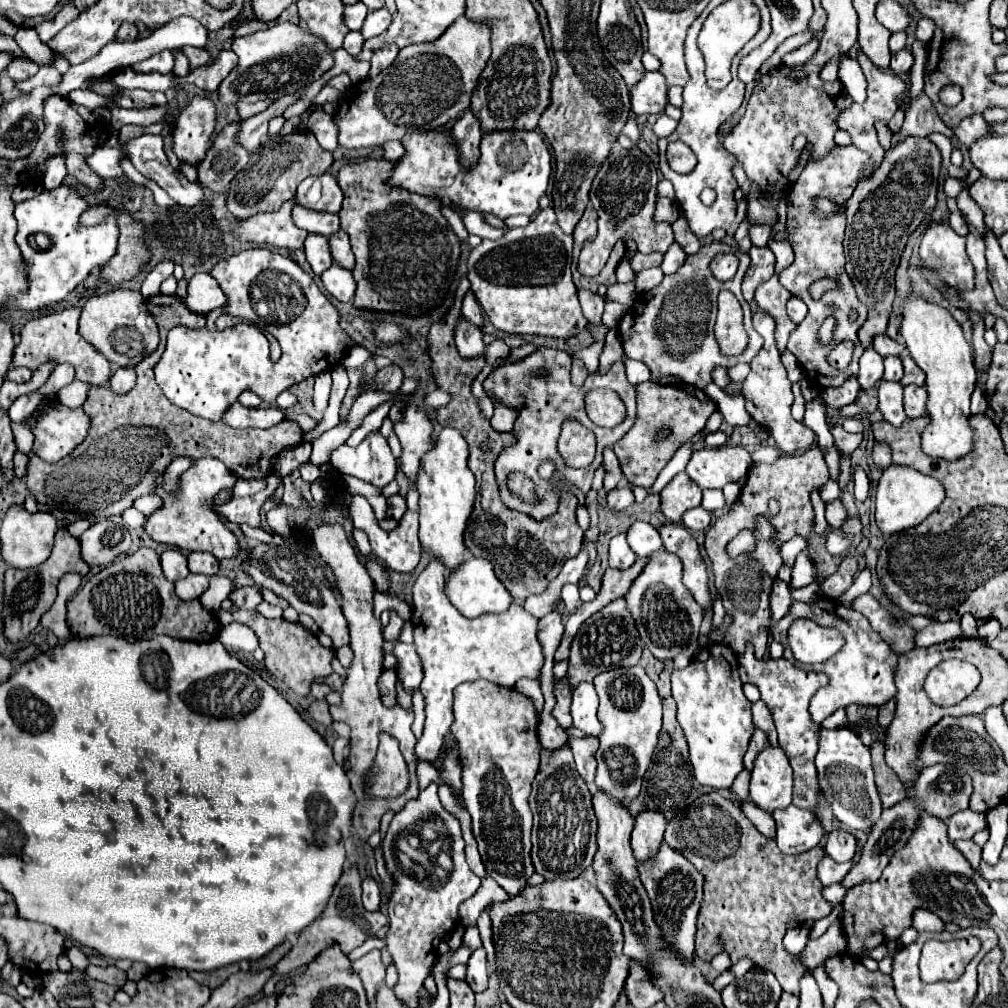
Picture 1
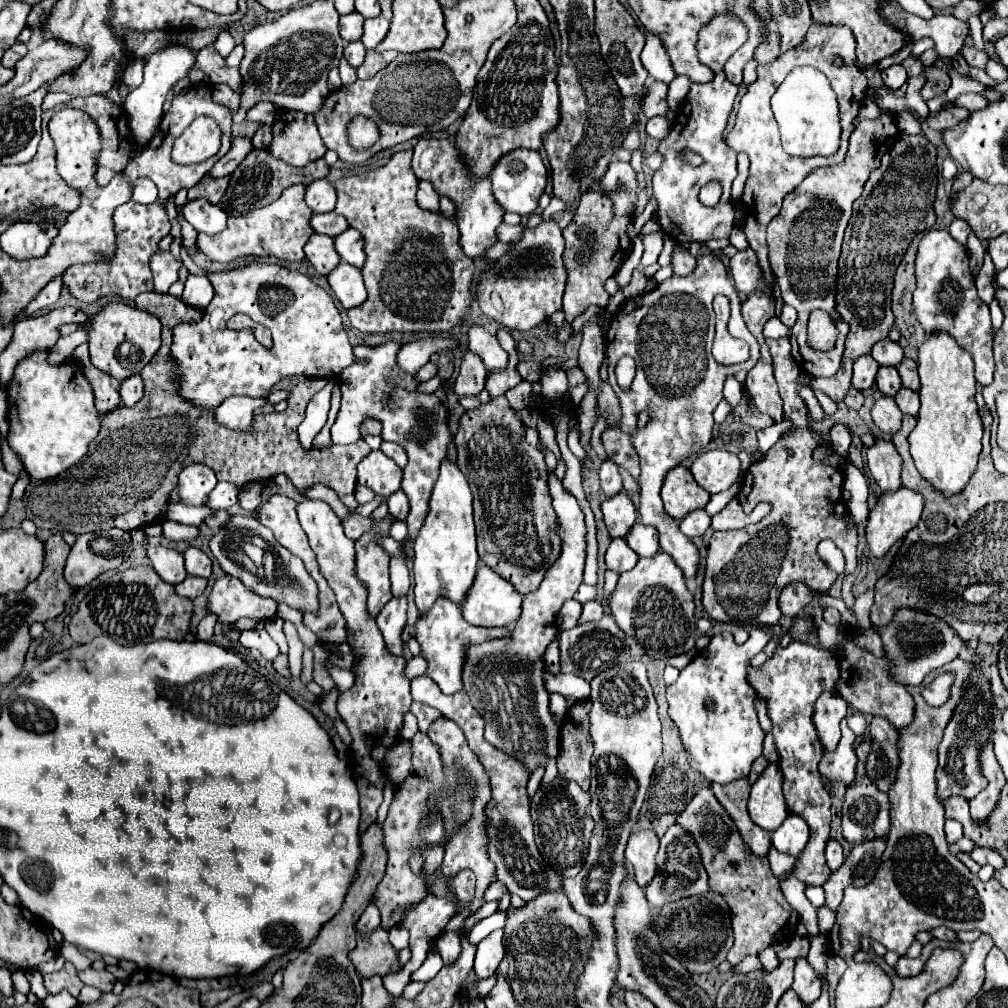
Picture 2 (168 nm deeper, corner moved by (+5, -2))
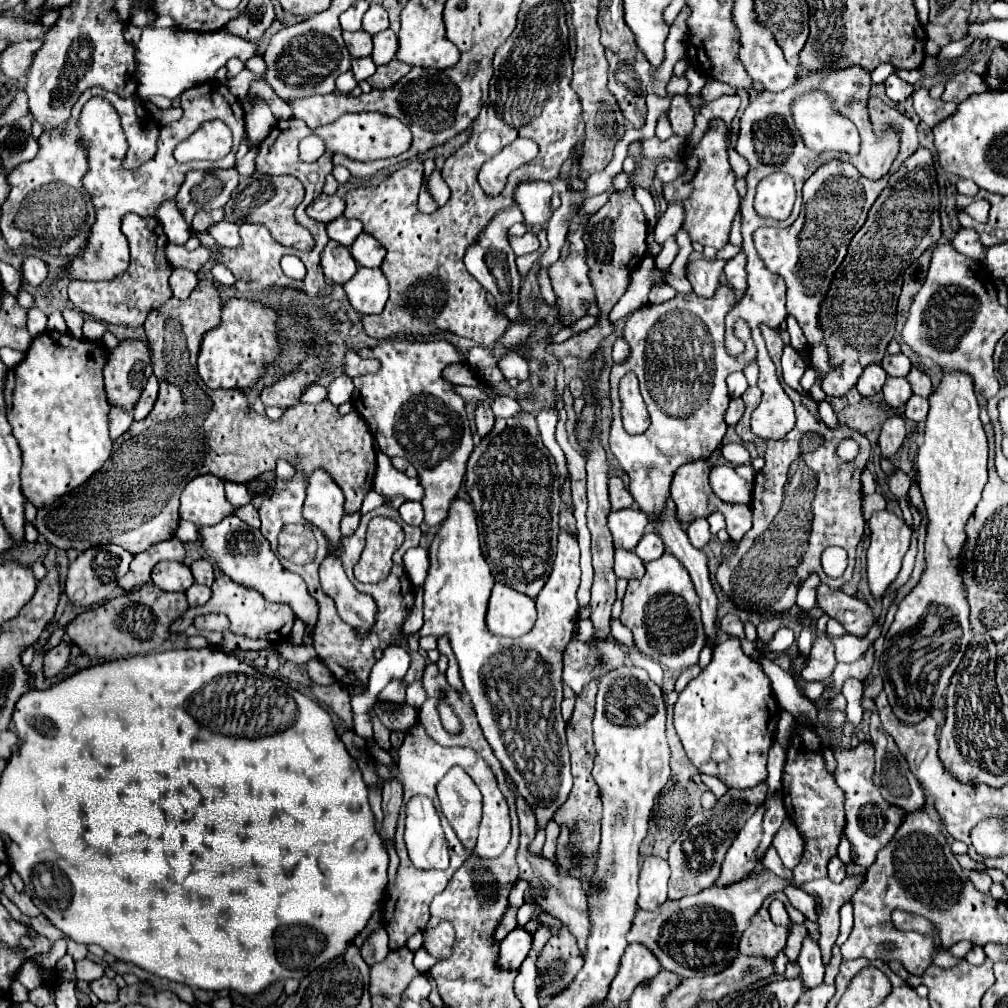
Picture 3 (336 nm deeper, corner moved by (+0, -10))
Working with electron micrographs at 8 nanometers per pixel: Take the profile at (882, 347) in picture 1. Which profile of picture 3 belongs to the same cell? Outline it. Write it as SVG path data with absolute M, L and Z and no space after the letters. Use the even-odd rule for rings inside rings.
M887 354L881 366L889 376L907 376L911 368L911 360L905 354Z

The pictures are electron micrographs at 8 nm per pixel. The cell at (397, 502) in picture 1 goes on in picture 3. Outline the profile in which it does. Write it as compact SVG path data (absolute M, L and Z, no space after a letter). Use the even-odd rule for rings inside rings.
M403 502L401 508L399 508L399 514L401 514L401 520L403 520L405 524L421 526L421 522L423 522L421 502Z

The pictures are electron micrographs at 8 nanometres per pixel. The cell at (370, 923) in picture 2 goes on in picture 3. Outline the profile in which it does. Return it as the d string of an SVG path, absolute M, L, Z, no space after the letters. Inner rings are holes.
M377 928L375 932L371 932L365 938L363 946L361 946L361 956L369 966L383 960L387 956L387 952L389 952L389 948L387 948L387 932L385 932L385 928Z

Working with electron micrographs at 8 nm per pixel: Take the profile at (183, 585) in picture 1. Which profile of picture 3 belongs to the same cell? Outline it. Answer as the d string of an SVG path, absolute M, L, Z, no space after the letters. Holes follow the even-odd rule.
M193 584L187 592L185 592L187 600L189 600L189 606L201 606L205 604L209 598L211 598L211 590L207 586L201 586L201 584Z

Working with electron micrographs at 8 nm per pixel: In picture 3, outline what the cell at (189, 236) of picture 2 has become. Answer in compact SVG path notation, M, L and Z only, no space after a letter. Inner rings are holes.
M211 268L211 276L213 276L213 280L217 280L225 286L233 286L233 276L227 268Z

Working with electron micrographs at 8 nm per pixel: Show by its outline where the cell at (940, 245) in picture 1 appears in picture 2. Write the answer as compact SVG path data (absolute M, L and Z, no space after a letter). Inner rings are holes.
M928 230L918 248L916 256L916 280L918 288L914 290L912 314L920 326L932 332L948 332L966 352L972 354L976 364L976 380L986 386L992 382L994 358L992 358L992 320L988 306L980 300L976 284L968 266L966 246L956 242L946 230Z

